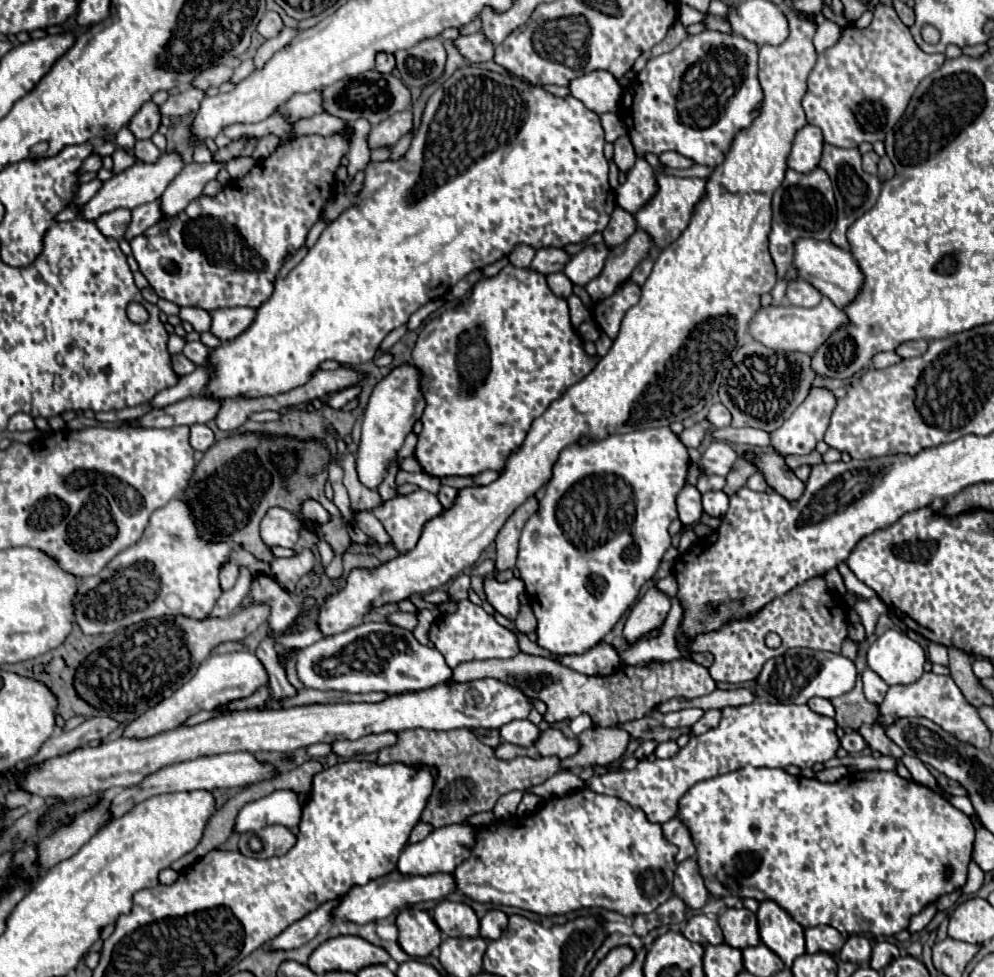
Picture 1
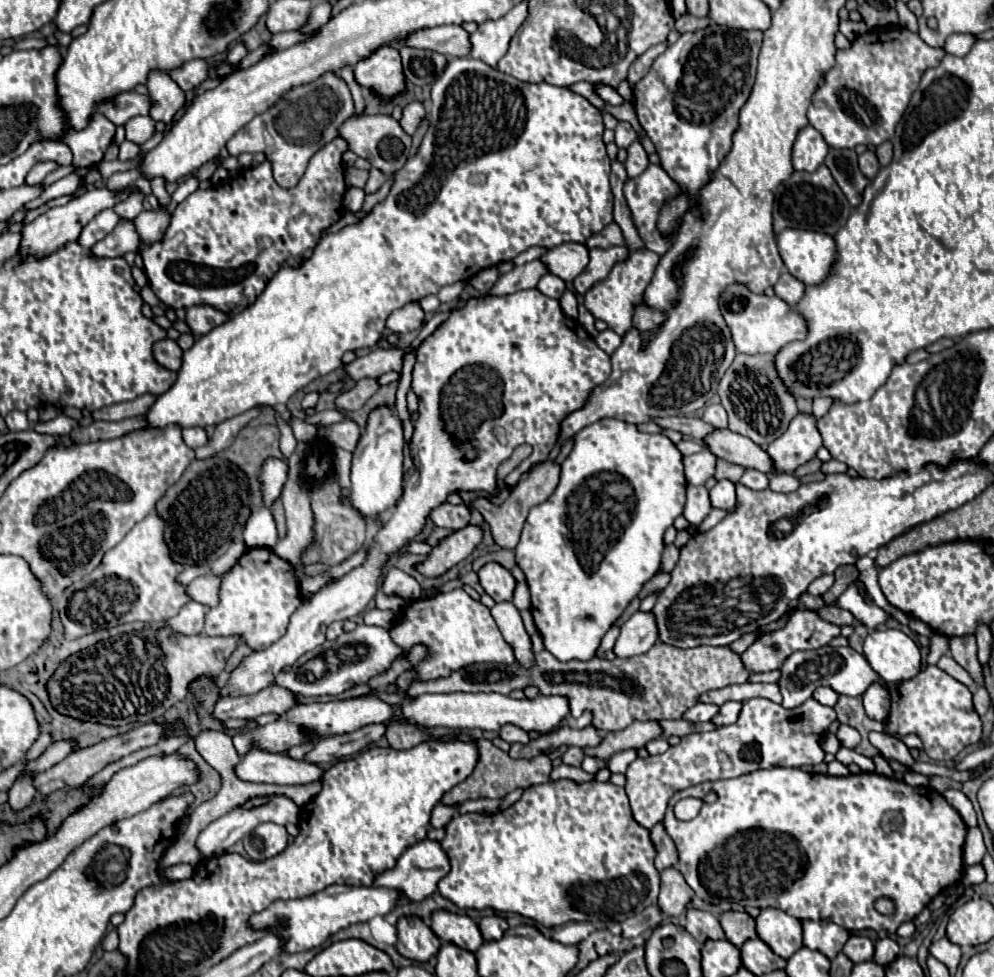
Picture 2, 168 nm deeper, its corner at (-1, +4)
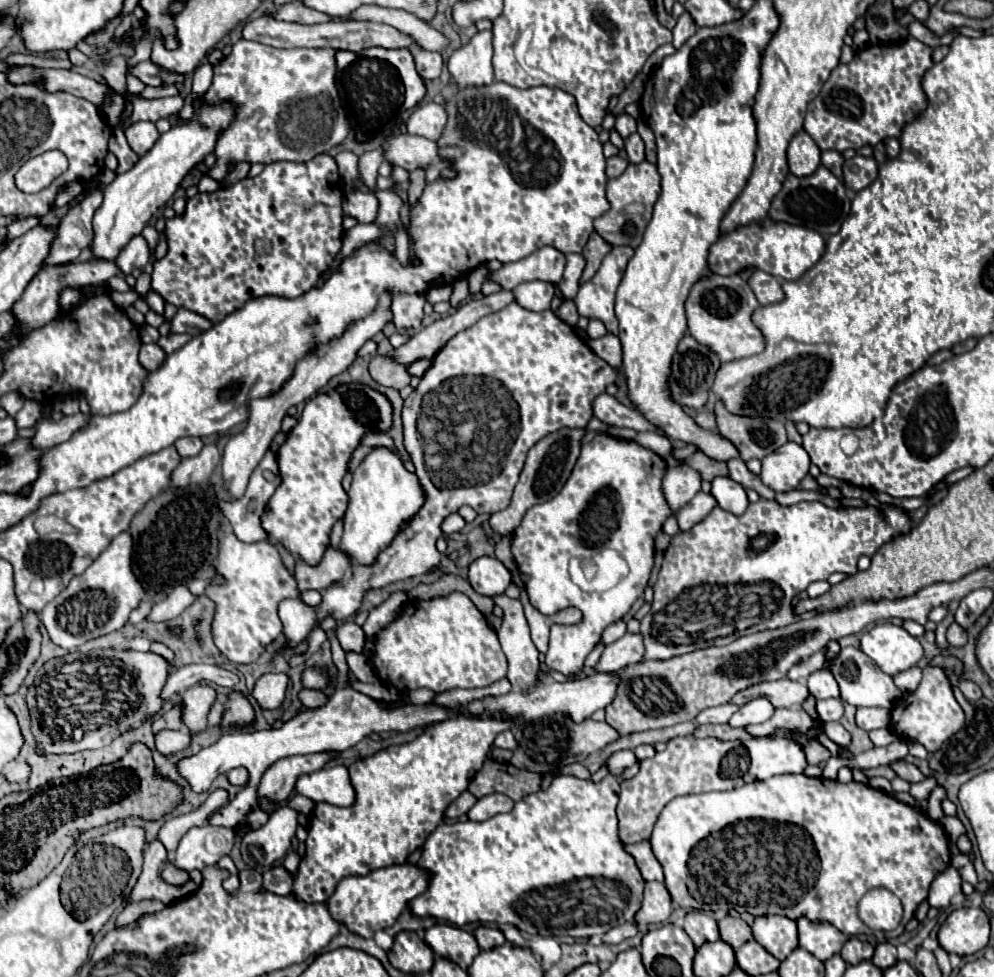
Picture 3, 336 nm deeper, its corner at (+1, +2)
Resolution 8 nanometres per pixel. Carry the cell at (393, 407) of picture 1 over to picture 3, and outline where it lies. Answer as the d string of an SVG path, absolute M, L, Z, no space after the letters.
M376 448L356 472L352 472L352 486L348 490L350 504L344 516L344 536L338 550L350 556L354 564L372 566L376 564L380 552L384 552L402 526L406 526L426 502L424 488L420 486L416 474L408 472L402 460L388 448Z

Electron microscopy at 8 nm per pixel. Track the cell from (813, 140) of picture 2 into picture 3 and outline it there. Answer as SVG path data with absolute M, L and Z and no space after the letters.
M804 130L790 140L786 156L790 172L798 178L812 174L820 166L820 148Z

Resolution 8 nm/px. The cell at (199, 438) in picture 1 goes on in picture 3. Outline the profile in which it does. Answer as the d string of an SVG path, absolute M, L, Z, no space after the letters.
M180 438L176 442L176 450L182 458L188 458L188 456L196 456L200 450L202 450L202 440L200 438Z

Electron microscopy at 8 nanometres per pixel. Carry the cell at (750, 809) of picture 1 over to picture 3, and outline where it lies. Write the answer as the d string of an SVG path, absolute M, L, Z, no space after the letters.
M786 774L786 776L774 776L762 782L752 782L744 784L740 788L728 790L728 792L706 792L706 794L696 794L696 796L678 796L666 808L660 812L658 822L654 824L654 832L650 836L650 846L652 852L656 854L656 860L660 862L664 870L664 884L666 890L670 892L670 898L676 906L680 908L694 908L694 910L716 910L718 898L722 898L726 904L730 904L734 910L750 912L752 916L764 916L764 914L778 914L786 916L790 920L798 920L800 916L806 916L808 920L820 920L820 922L830 922L836 926L844 936L860 936L860 934L874 934L860 918L858 918L858 902L860 898L872 890L872 888L886 888L892 894L896 894L904 906L904 918L900 926L906 926L906 922L914 916L916 906L926 900L928 888L932 880L950 866L950 848L946 834L942 826L934 820L928 820L922 812L914 810L912 806L906 806L890 796L886 796L880 790L874 790L866 784L850 782L842 784L836 780L826 780L826 778L808 778L804 774Z

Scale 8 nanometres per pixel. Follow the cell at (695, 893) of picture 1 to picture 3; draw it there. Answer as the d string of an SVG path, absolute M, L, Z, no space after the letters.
M646 882L642 908L636 912L634 924L644 926L666 922L670 912L672 912L672 900L666 886L662 882Z

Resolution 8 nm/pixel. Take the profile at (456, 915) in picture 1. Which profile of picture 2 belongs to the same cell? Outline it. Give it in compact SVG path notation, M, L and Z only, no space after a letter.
M436 910L432 914L432 924L430 928L434 930L434 934L444 940L444 942L452 942L460 948L466 948L470 952L476 952L480 948L480 944L484 942L478 924L466 916L466 914L454 914L448 910Z

